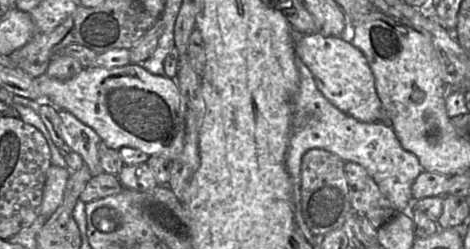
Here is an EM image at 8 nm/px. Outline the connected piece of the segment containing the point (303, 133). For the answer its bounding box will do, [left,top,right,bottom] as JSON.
[286,56,423,224]

